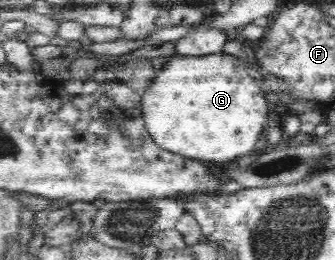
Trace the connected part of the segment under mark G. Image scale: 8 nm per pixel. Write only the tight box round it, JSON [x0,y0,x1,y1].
[141,54,275,163]

